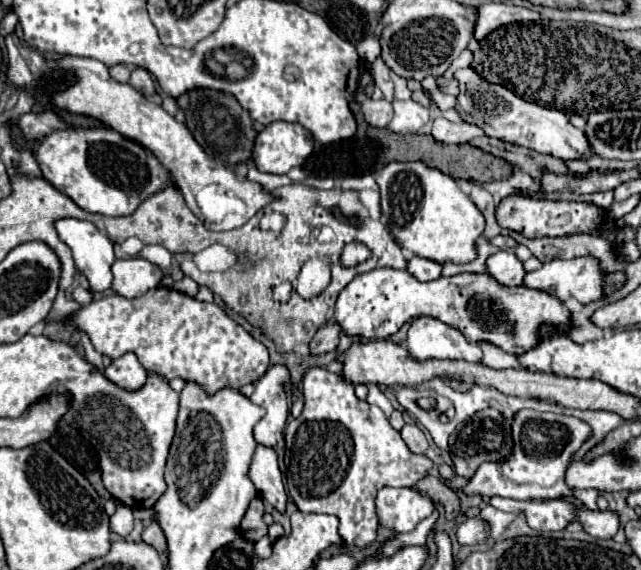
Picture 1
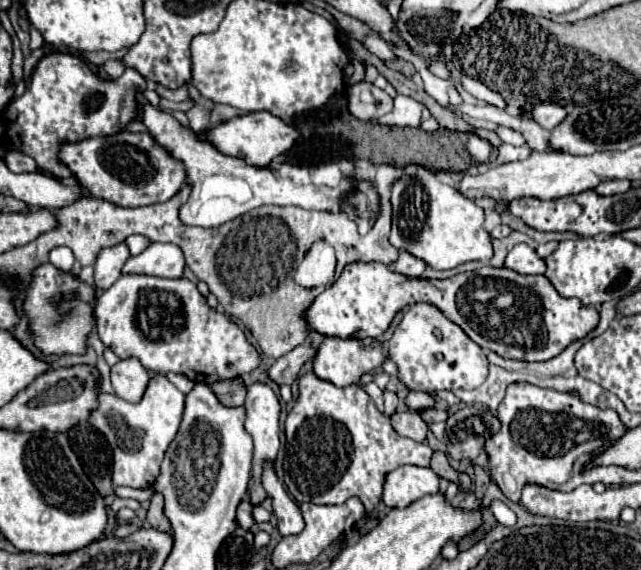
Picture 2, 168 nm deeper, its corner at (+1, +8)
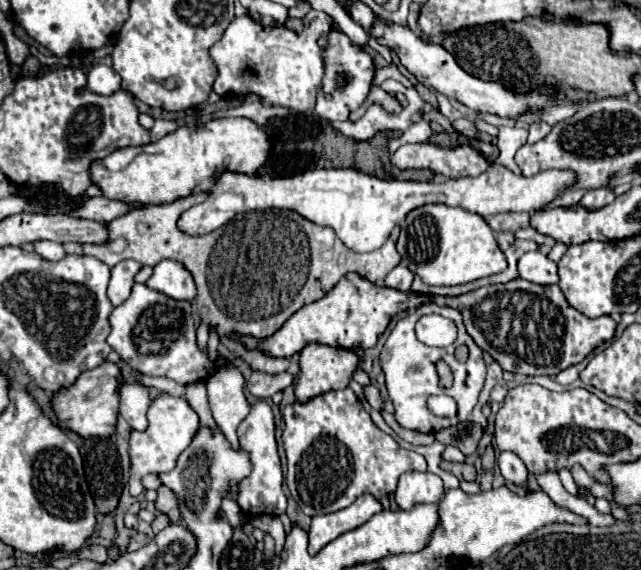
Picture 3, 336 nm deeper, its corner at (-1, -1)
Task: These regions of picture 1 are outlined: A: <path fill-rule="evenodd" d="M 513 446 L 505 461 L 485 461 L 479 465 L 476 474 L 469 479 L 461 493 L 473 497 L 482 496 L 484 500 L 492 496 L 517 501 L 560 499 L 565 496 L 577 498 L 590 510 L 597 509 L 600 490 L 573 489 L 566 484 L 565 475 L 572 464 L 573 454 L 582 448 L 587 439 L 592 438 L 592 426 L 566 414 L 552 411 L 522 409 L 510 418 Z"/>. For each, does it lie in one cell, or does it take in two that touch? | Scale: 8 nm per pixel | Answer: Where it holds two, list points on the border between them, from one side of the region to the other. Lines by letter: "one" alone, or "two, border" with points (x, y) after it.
A: one

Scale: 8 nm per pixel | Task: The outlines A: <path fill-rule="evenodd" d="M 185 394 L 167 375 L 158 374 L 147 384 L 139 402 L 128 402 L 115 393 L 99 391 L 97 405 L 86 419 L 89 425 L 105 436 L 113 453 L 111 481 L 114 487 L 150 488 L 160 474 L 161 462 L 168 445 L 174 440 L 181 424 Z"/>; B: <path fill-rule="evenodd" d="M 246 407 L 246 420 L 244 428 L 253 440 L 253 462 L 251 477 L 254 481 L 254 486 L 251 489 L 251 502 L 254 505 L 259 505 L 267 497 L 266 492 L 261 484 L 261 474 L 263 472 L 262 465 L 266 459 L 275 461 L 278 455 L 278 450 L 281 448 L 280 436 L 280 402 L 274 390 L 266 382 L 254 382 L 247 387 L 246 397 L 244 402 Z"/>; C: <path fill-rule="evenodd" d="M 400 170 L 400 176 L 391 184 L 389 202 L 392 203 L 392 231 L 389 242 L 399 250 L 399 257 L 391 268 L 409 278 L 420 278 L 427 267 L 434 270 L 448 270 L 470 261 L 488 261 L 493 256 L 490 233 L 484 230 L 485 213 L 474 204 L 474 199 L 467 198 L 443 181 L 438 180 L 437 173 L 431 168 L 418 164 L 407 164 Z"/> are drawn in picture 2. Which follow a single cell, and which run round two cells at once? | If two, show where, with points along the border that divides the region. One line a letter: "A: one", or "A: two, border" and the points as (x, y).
A: one
B: one
C: two, border (399, 251), (401, 249), (409, 251), (419, 257), (427, 266)

